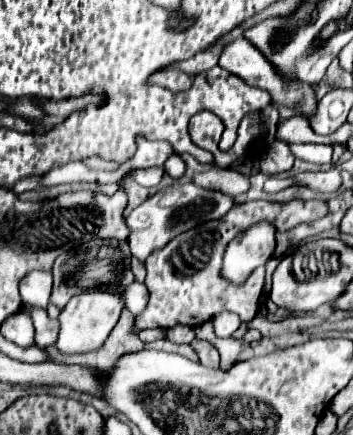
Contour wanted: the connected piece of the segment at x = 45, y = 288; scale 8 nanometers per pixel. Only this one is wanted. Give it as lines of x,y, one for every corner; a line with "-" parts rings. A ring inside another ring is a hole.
34,270
20,280
20,298
22,302
46,308
50,302
50,286
52,286
50,272

